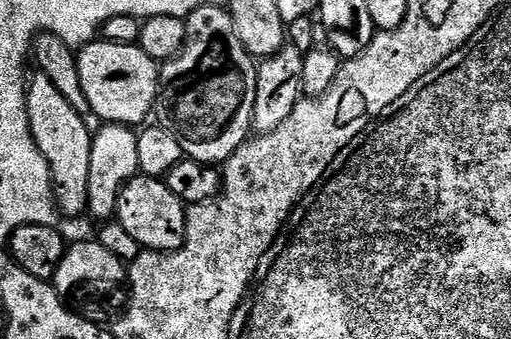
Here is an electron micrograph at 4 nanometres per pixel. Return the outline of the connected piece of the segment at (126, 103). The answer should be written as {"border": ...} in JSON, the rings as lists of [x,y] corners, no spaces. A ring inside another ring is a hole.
{"border":[[[95,39],[89,45],[81,46],[78,66],[80,83],[90,104],[89,110],[98,115],[104,123],[138,127],[147,120],[146,116],[151,116],[154,100],[158,97],[160,65],[148,55],[144,55],[138,44],[121,45]]]}

